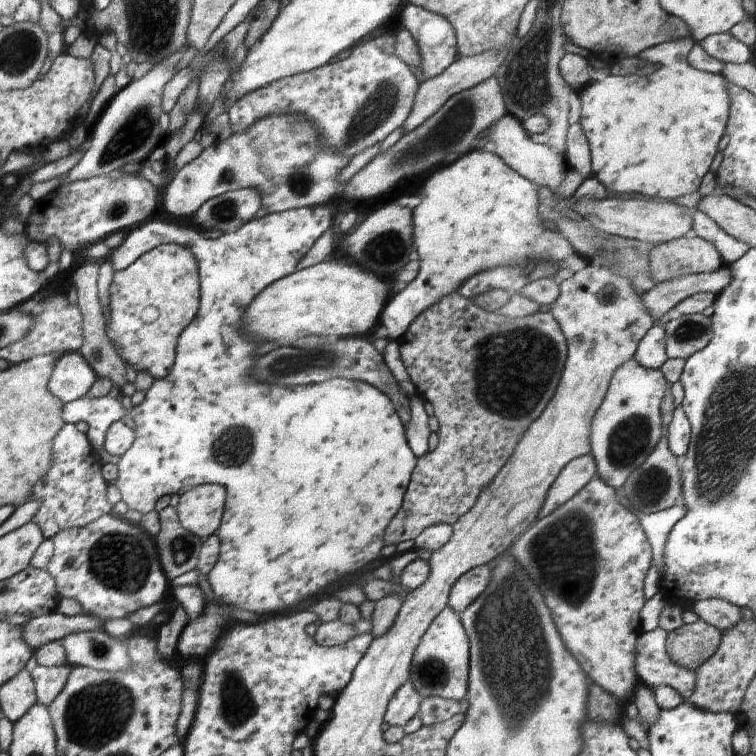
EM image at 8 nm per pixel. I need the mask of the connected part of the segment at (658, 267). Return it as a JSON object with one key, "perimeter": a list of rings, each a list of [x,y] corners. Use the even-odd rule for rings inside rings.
{"perimeter":[[[693,234],[652,247],[649,264],[651,278],[656,283],[711,273],[725,265],[713,244]]]}

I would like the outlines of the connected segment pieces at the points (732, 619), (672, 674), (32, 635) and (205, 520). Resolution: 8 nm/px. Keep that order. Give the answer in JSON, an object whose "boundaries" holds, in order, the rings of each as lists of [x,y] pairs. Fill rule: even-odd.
{"boundaries":[[[[700,599],[693,605],[693,611],[700,620],[711,624],[722,632],[734,628],[743,621],[740,607],[718,599]]],[[[656,626],[650,632],[641,631],[636,640],[636,662],[634,662],[636,676],[641,683],[646,684],[652,690],[658,686],[670,686],[679,692],[683,699],[690,698],[696,688],[696,672],[672,662],[666,654],[667,636],[668,633],[661,626]]],[[[59,613],[52,616],[38,616],[29,623],[23,625],[22,638],[30,648],[40,648],[44,644],[58,641],[72,632],[89,631],[102,628],[105,621],[97,616],[86,615],[85,613],[68,617]]],[[[214,483],[196,485],[180,496],[176,510],[182,526],[206,539],[222,524],[227,491]]]]}

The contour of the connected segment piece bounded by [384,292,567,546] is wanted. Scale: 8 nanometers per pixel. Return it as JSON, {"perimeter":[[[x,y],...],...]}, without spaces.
{"perimeter":[[[457,292],[444,296],[440,302],[436,302],[434,306],[430,306],[430,308],[424,310],[422,314],[418,314],[418,316],[414,318],[414,322],[410,323],[406,332],[404,332],[397,341],[401,359],[403,360],[408,376],[410,376],[410,380],[412,380],[414,386],[416,386],[416,393],[425,402],[430,402],[434,408],[434,414],[439,422],[437,432],[439,440],[438,445],[432,452],[428,451],[424,456],[417,458],[411,480],[404,494],[402,506],[394,515],[394,518],[386,527],[386,530],[384,530],[384,546],[388,544],[397,546],[400,542],[404,542],[404,540],[414,540],[420,532],[433,524],[446,523],[453,525],[458,518],[462,518],[462,516],[476,504],[482,488],[488,486],[488,484],[496,478],[496,474],[504,468],[504,464],[506,464],[508,458],[512,456],[514,448],[516,448],[518,442],[522,440],[522,436],[524,436],[524,432],[528,430],[528,426],[542,414],[542,411],[546,408],[552,396],[554,396],[567,359],[566,337],[560,328],[559,322],[556,322],[554,316],[549,312],[536,311],[534,314],[525,316],[524,318],[508,318],[507,316],[502,316],[499,312],[491,313],[481,309],[479,306],[476,306],[474,301],[464,298],[464,296]]]}

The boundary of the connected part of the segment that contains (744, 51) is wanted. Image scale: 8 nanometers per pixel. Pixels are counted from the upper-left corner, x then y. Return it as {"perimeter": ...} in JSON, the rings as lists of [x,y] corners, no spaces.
{"perimeter":[[[730,33],[712,34],[699,43],[708,56],[723,63],[744,64],[752,58],[752,50]]]}

